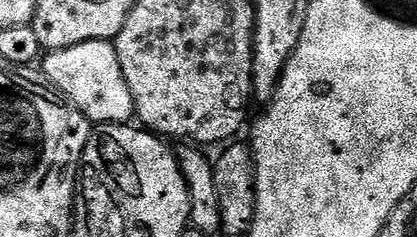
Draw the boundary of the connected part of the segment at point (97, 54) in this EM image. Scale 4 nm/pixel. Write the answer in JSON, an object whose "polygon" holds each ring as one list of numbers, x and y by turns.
{"polygon":[[87,40,78,46,48,52,43,60,45,76,43,79,93,125,124,126,133,119,136,110,134,98,130,94,130,86,126,86,126,78,122,74,122,62,118,62,116,45,113,41]]}

